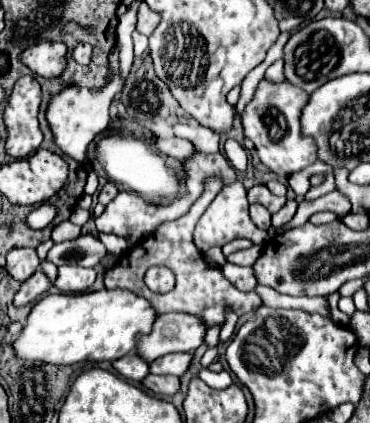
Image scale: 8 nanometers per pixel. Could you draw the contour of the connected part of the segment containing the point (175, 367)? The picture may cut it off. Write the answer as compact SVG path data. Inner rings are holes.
M170 353L170 355L164 355L164 357L160 357L160 359L150 363L150 373L180 377L190 367L192 357L194 357L192 353Z

